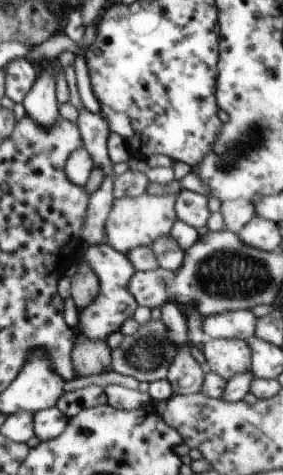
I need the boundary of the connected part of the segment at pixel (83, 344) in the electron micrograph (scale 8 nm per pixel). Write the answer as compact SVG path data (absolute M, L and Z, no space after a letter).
M79 334L76 337L71 359L77 377L97 375L110 370L112 349L106 341L91 341Z

